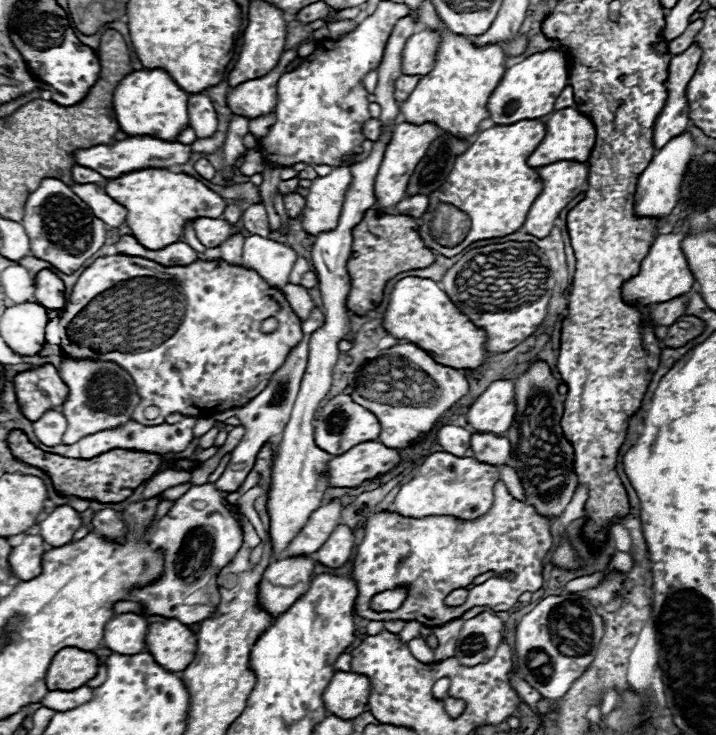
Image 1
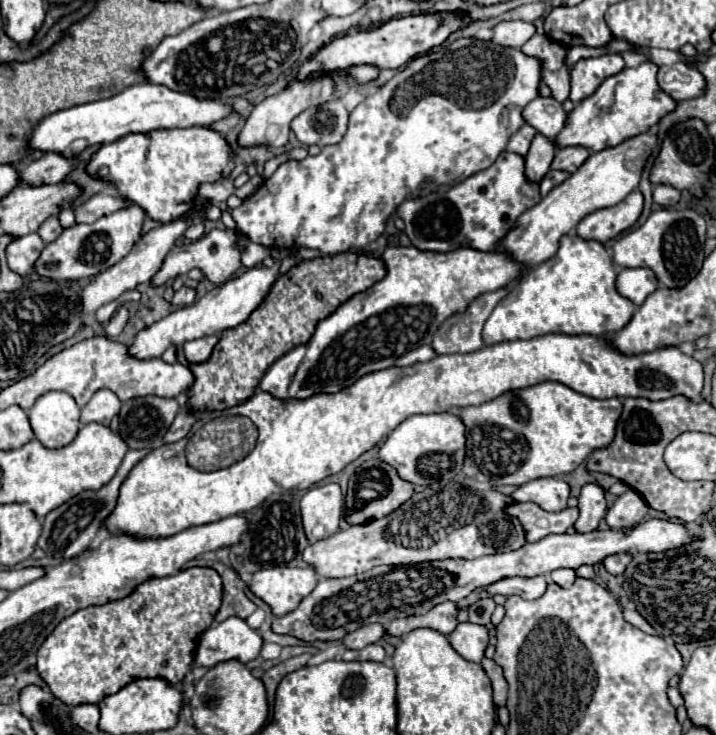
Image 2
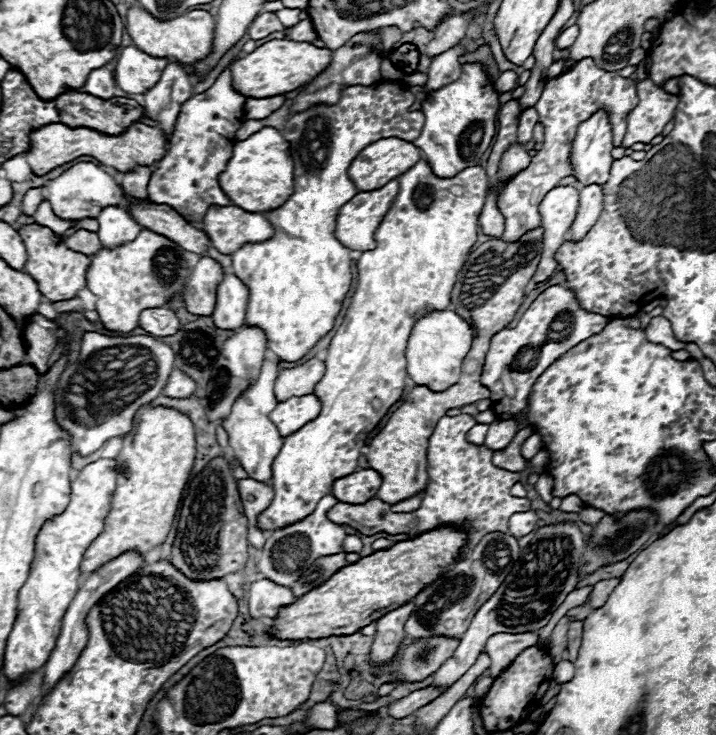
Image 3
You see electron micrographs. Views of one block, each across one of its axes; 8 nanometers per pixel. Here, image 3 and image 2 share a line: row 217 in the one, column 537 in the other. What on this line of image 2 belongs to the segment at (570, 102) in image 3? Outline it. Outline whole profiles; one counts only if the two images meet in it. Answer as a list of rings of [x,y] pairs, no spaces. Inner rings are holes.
[[[514,502],[504,508],[508,516],[518,518],[522,524],[526,542],[536,542],[548,534],[564,534],[574,526],[578,508],[566,508],[562,512],[546,512],[536,502]]]

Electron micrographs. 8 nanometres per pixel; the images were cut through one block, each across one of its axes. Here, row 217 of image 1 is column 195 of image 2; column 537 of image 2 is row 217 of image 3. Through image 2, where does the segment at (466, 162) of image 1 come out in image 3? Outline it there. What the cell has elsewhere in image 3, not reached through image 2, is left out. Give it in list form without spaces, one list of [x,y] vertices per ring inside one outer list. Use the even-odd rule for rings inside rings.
[[[398,180],[370,192],[358,192],[346,202],[336,220],[336,238],[350,250],[372,250],[376,246],[374,232],[398,196]]]

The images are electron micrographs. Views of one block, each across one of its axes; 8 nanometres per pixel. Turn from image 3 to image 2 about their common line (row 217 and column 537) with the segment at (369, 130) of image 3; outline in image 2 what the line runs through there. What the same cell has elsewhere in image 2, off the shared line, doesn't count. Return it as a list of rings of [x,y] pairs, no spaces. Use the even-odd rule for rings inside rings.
[[[576,232],[566,234],[560,240],[560,250],[550,260],[530,268],[522,280],[518,280],[508,294],[498,302],[494,312],[484,324],[482,340],[484,346],[506,342],[506,340],[530,340],[544,334],[568,334],[568,336],[608,336],[618,332],[622,326],[628,324],[628,320],[634,314],[634,304],[624,298],[616,290],[616,266],[612,262],[612,256],[606,252],[606,248],[598,240],[584,240]]]

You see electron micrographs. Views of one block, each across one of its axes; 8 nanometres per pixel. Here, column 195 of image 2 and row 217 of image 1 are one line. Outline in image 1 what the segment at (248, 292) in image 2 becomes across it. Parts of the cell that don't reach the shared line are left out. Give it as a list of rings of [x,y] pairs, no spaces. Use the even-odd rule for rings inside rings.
[[[348,166],[332,168],[328,176],[312,180],[302,212],[302,226],[308,234],[316,236],[320,232],[336,228],[350,184],[352,172]]]

